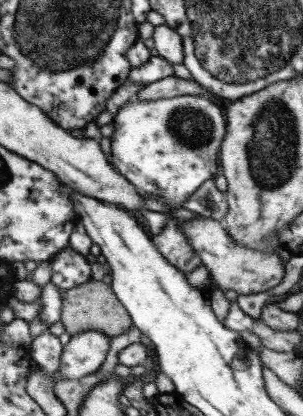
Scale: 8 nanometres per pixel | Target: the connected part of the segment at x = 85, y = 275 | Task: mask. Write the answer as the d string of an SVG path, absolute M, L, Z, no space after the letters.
M67 246L55 253L51 258L51 279L59 292L67 292L71 288L91 281L90 263L86 256Z

